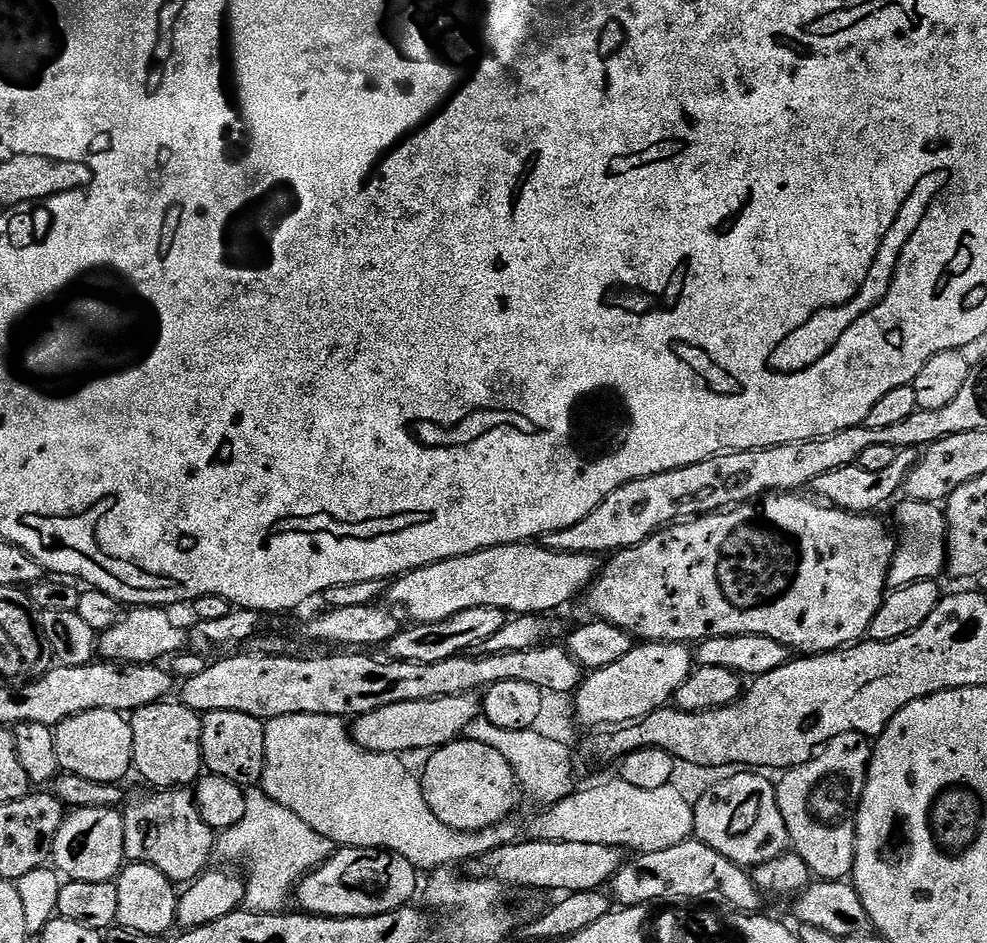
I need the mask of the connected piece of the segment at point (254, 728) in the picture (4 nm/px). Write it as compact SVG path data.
M234 710L205 712L202 716L202 754L204 768L241 786L256 786L264 779L266 762L265 721Z

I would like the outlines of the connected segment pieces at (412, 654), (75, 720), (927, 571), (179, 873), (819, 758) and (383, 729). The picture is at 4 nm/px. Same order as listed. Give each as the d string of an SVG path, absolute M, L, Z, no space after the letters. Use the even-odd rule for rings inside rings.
M478 606L474 610L462 610L462 614L454 614L442 622L413 623L411 626L401 627L399 634L386 645L386 652L391 659L402 662L442 662L451 656L468 654L479 649L486 642L486 638L491 638L497 630L502 630L502 626L506 626L509 618L509 613L494 606Z
M90 710L55 725L58 762L65 772L73 772L94 782L115 784L133 771L132 751L134 738L132 725L119 712Z
M907 498L901 499L899 504L896 524L900 527L900 536L898 535L896 553L888 571L889 589L910 586L923 580L936 580L939 572L945 571L948 558L948 521L941 505Z
M187 787L149 793L149 796L140 796L137 800L129 799L123 809L125 857L162 870L162 874L177 885L195 882L213 863L212 851L215 853L218 848L217 833L202 818L195 795Z
M860 732L835 736L805 764L787 769L776 784L778 810L782 810L791 847L810 866L813 877L851 877L856 857L856 811L868 781L872 749L869 737Z
M472 694L418 702L394 702L394 706L382 706L355 717L350 724L350 735L353 742L366 752L405 754L404 752L420 752L423 748L435 750L461 739L481 712L481 701Z

